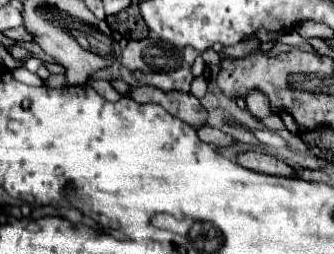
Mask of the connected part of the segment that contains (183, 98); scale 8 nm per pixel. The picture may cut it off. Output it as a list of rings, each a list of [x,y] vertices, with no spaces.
[[[136,87],[130,91],[130,97],[138,103],[158,103],[162,105],[170,115],[176,115],[176,119],[182,119],[184,123],[188,123],[190,127],[198,129],[202,125],[206,125],[208,113],[202,107],[196,97],[190,93],[180,91],[158,91],[152,87]]]

